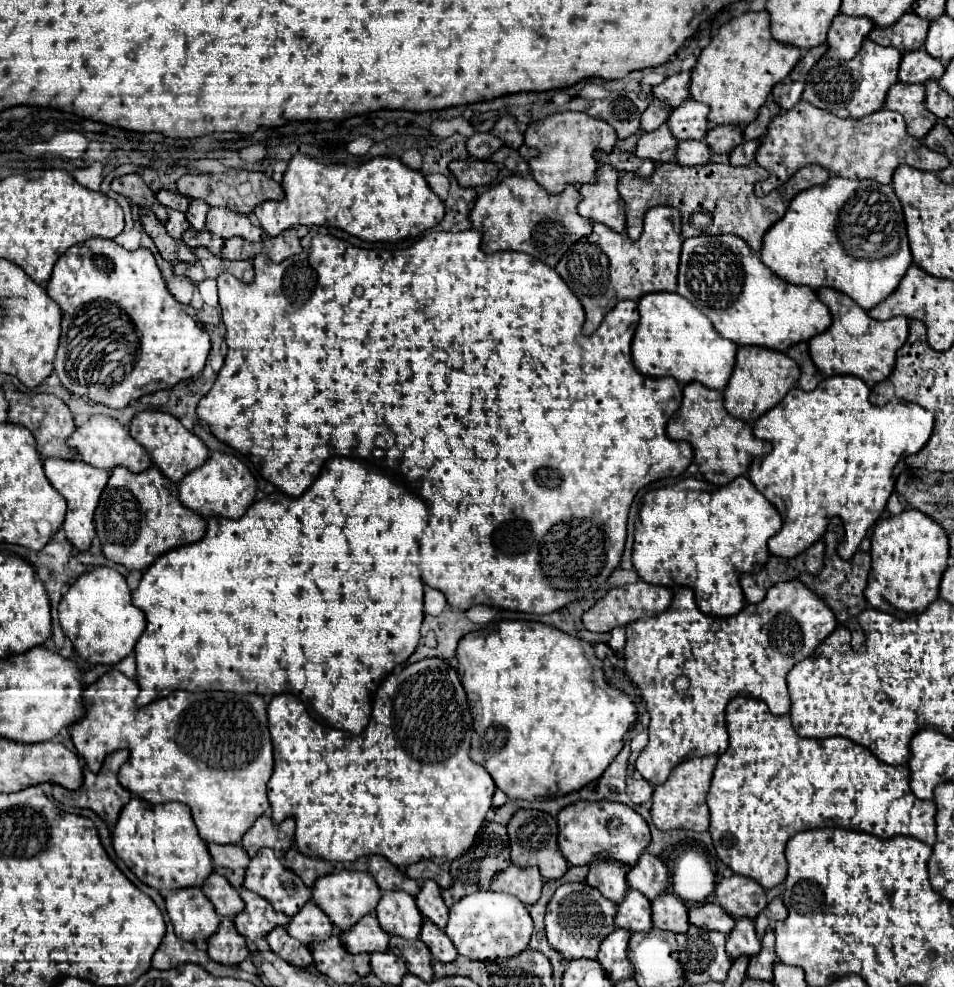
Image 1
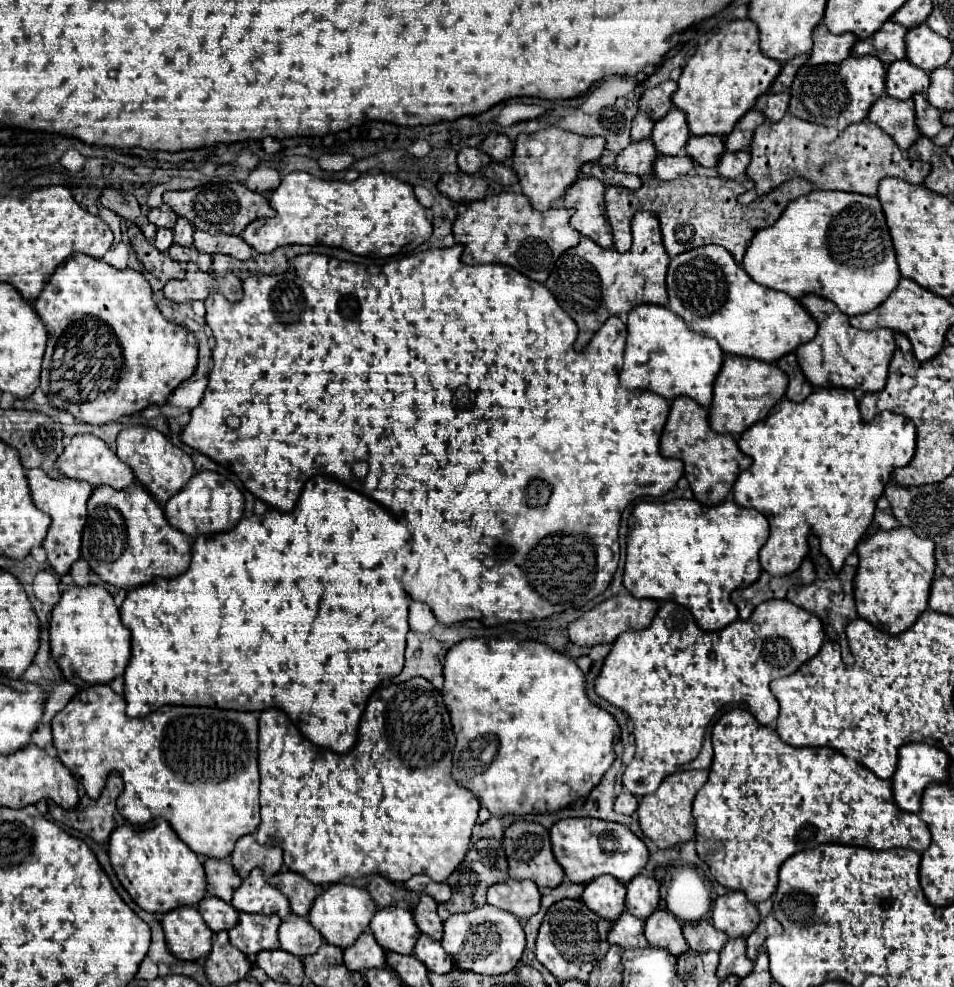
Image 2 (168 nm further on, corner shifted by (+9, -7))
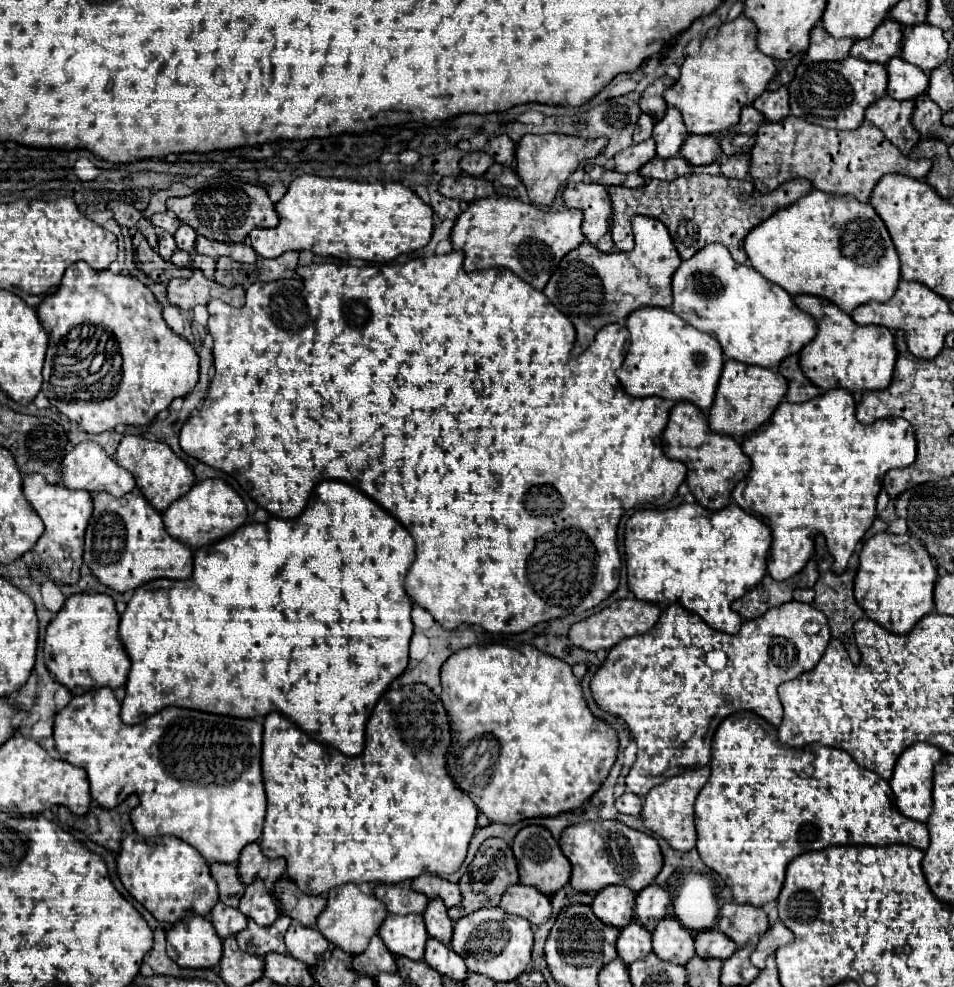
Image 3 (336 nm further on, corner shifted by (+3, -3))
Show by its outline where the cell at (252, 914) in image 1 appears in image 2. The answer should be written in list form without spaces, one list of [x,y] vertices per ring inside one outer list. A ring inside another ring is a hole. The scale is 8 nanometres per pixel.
[[[241,912],[239,924],[229,930],[229,942],[245,952],[245,954],[259,954],[263,950],[277,950],[277,928],[281,926],[279,916],[261,916],[261,914],[247,914]]]

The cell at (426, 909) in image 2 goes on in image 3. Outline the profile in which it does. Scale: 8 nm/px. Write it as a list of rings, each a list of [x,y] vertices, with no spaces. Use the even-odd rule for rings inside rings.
[[[439,898],[429,900],[427,910],[423,912],[423,920],[425,920],[429,936],[437,938],[443,944],[449,944],[449,940],[453,936],[453,922],[447,916],[447,908],[445,908],[443,900],[439,900]]]

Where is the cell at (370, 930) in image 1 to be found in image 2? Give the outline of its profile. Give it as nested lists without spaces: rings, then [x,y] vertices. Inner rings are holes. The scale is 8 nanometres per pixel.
[[[363,932],[353,946],[345,950],[345,966],[349,970],[385,968],[385,950],[377,944],[371,932]]]

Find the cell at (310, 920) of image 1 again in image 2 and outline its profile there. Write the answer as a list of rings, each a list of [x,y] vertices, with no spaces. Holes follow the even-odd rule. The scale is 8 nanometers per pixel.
[[[289,914],[279,928],[279,944],[285,952],[305,958],[319,950],[323,936],[305,918]]]

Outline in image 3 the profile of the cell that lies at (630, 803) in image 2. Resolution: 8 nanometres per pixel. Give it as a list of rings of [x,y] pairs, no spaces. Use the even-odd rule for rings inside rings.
[[[625,792],[621,798],[617,798],[615,806],[619,812],[623,814],[631,814],[631,816],[639,816],[641,814],[641,798],[635,796],[633,792]]]

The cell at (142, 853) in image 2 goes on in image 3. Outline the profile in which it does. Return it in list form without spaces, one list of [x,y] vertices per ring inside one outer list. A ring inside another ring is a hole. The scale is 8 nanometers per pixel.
[[[135,832],[129,834],[121,842],[117,872],[127,892],[137,902],[141,902],[159,922],[175,924],[191,912],[205,916],[213,908],[213,904],[219,902],[217,884],[209,874],[205,858],[193,846],[175,836],[165,836],[165,844],[151,844],[137,838]]]

